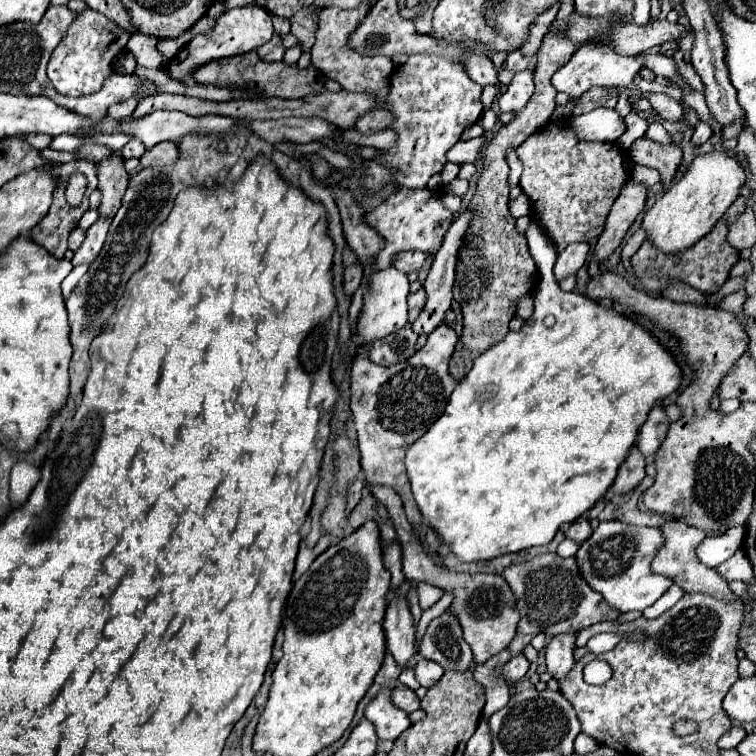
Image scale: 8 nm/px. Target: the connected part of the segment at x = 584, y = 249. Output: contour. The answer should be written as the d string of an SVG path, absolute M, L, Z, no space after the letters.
M575 242L573 246L567 246L559 258L557 258L557 264L555 264L555 278L561 280L569 274L575 274L583 264L585 264L585 258L587 258L587 252L589 252L589 244L587 242Z

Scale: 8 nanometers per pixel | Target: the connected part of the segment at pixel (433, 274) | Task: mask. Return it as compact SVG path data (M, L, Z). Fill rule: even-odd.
M463 212L449 228L449 232L445 234L445 240L443 240L443 246L439 248L439 252L435 254L435 260L433 260L433 266L429 270L429 276L427 280L423 282L423 288L427 292L427 302L419 314L419 318L411 324L413 332L415 334L431 334L433 328L437 328L439 324L443 324L443 318L445 318L445 312L449 310L451 306L451 300L453 300L453 280L455 280L455 264L457 264L457 252L459 252L459 246L461 246L461 240L463 240L463 234L465 230L469 228L469 212Z

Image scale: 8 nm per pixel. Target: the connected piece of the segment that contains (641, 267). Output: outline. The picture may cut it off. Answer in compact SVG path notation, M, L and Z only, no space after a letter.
M721 220L693 248L689 248L689 250L685 250L681 254L675 254L675 256L661 254L649 242L643 242L643 246L631 258L631 266L633 266L635 276L639 278L641 286L645 288L645 292L661 294L665 290L665 286L667 286L667 280L681 280L681 282L693 286L695 290L699 290L703 294L713 294L713 292L717 292L727 282L729 270L739 260L739 252L733 246L727 244L725 236L727 236L727 226Z

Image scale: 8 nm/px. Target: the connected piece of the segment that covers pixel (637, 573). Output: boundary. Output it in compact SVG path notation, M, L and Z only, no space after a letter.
M605 520L597 526L589 540L585 540L577 552L577 564L587 584L603 594L603 598L619 612L645 610L655 604L673 584L671 578L651 572L651 560L663 546L659 528L631 526L619 520Z

